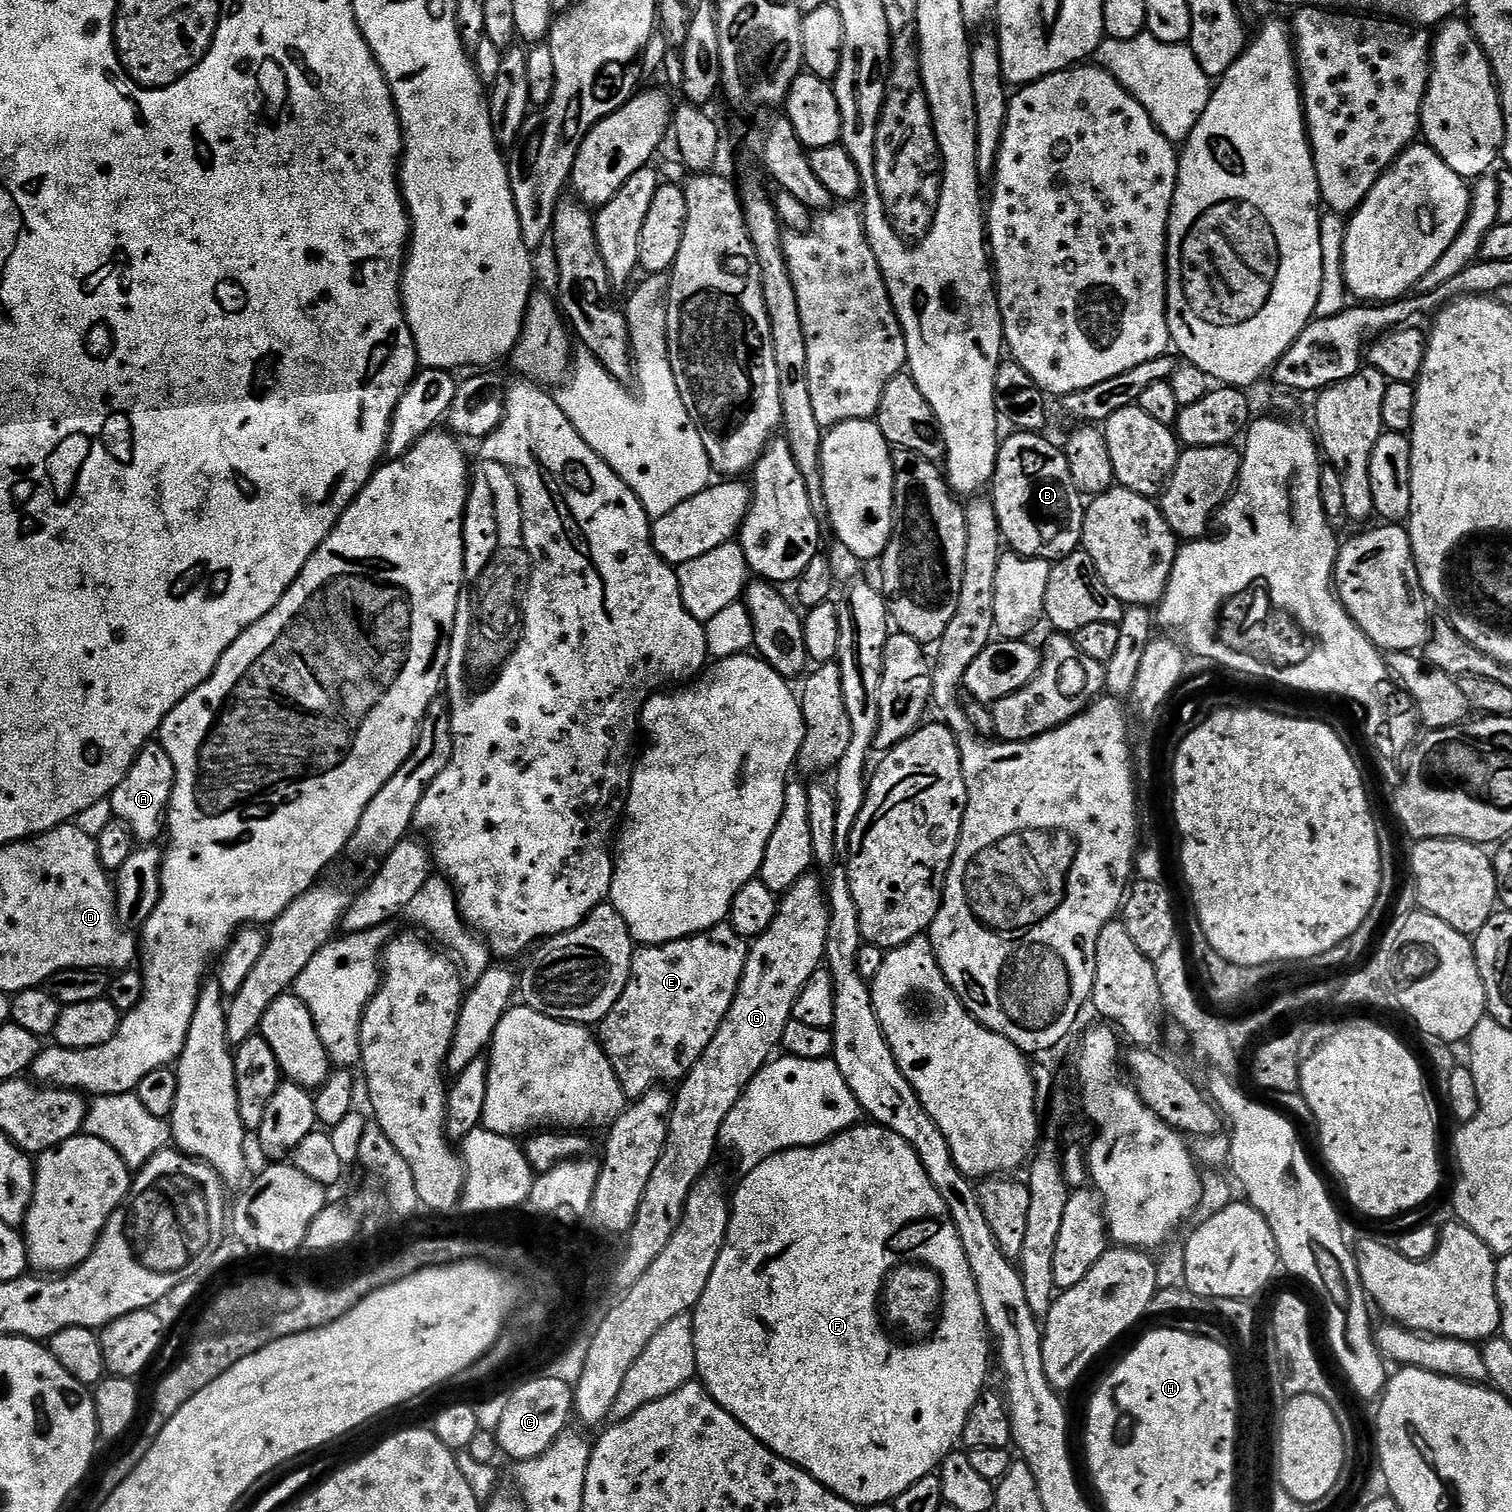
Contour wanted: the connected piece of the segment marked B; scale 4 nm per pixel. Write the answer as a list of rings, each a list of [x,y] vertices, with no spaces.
[[[1013,431],[1011,435],[1005,435],[1000,441],[996,472],[990,485],[990,497],[997,512],[1003,543],[1022,557],[1049,562],[1061,560],[1081,547],[1085,497],[1074,486],[1074,478],[1070,478],[1070,466],[1059,443],[1051,444],[1047,435],[1035,432]]]

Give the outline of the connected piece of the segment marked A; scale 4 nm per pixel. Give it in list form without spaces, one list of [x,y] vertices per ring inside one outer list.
[[[149,742],[130,766],[126,778],[122,778],[122,782],[118,782],[113,790],[110,797],[113,817],[130,826],[141,845],[151,845],[159,836],[161,839],[165,835],[168,804],[172,801],[175,781],[174,762],[170,762],[170,754],[166,754],[158,742]]]

